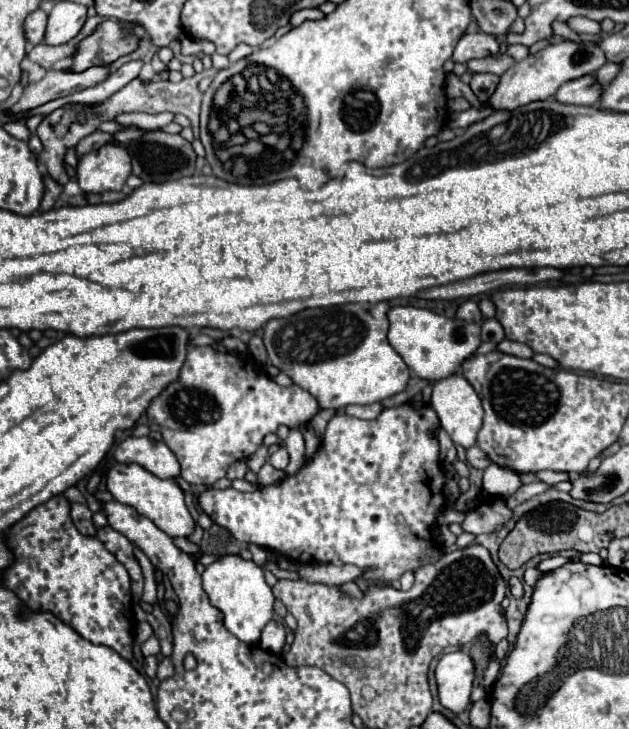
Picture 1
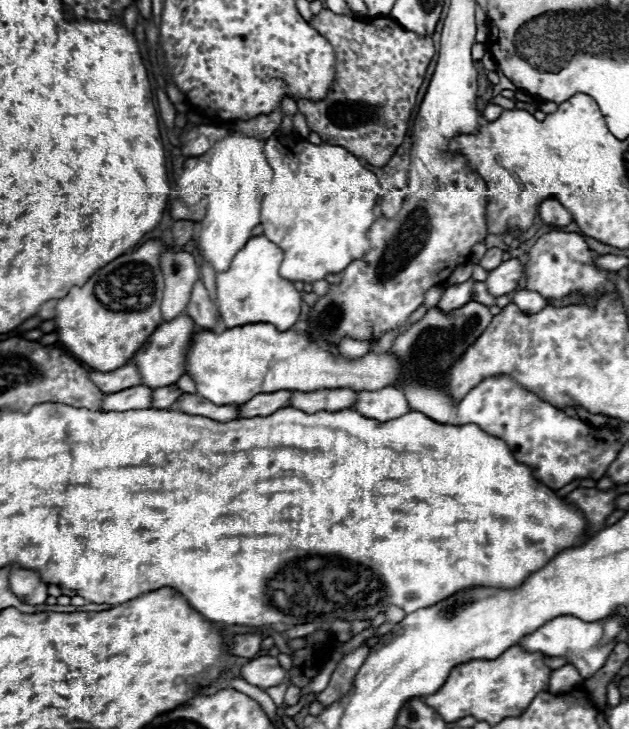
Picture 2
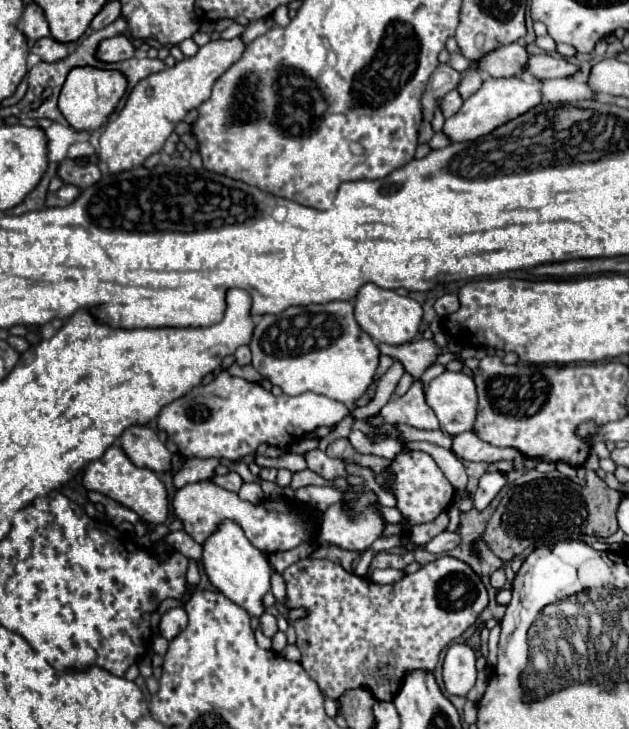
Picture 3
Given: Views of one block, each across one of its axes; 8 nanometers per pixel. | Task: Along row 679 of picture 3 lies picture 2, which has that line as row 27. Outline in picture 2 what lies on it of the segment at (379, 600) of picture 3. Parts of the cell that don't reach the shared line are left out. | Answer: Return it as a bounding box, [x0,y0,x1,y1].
[298,8,434,166]

